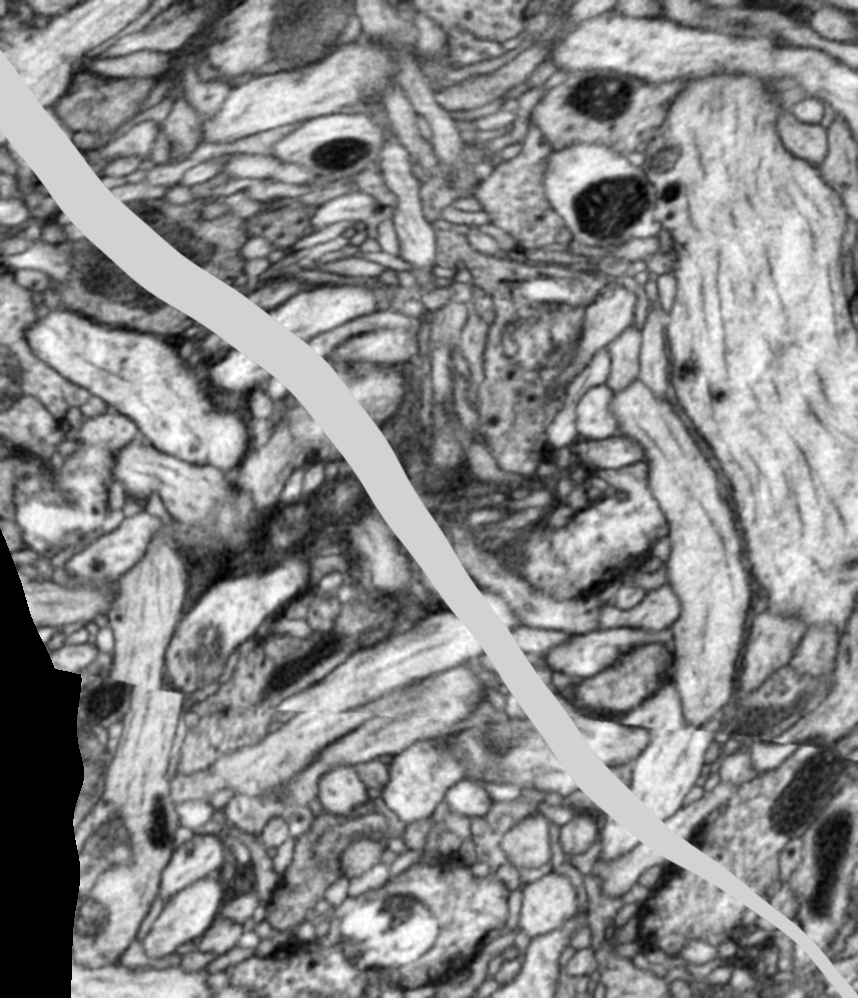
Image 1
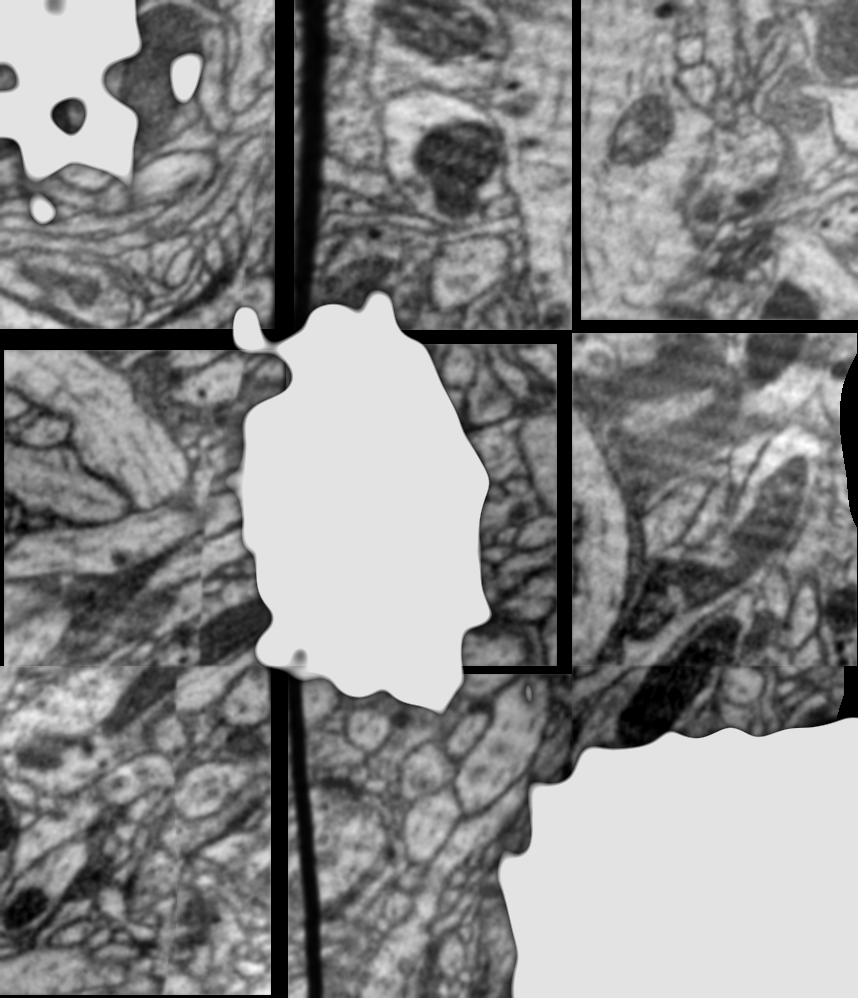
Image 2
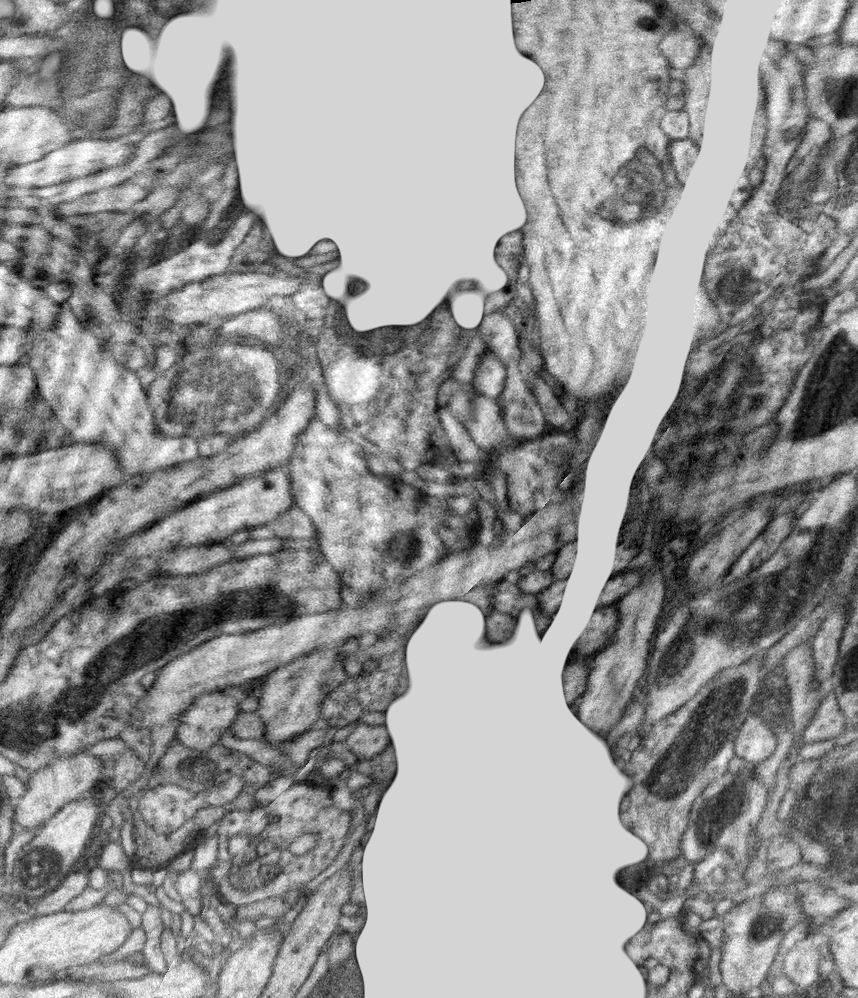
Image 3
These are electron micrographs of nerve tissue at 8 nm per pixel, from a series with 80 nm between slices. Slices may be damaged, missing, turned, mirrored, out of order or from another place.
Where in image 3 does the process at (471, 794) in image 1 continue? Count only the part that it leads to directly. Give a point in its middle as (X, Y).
(370, 740)

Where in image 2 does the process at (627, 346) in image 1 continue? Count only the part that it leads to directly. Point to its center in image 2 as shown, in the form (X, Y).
(459, 364)

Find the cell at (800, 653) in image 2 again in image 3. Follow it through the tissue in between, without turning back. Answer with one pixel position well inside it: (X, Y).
(828, 722)

